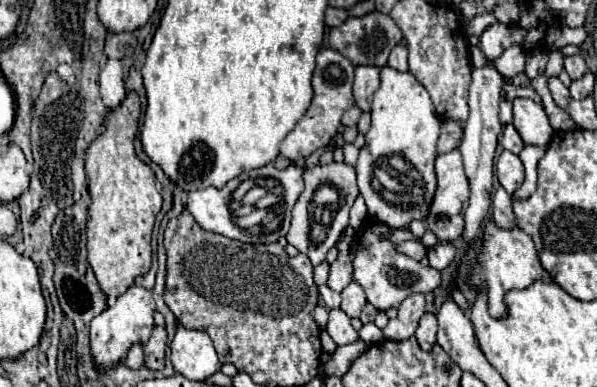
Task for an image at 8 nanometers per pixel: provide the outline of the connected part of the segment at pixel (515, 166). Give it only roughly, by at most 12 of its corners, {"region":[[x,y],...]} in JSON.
{"region":[[504,151],[496,161],[500,185],[512,195],[524,181],[518,155]]}

